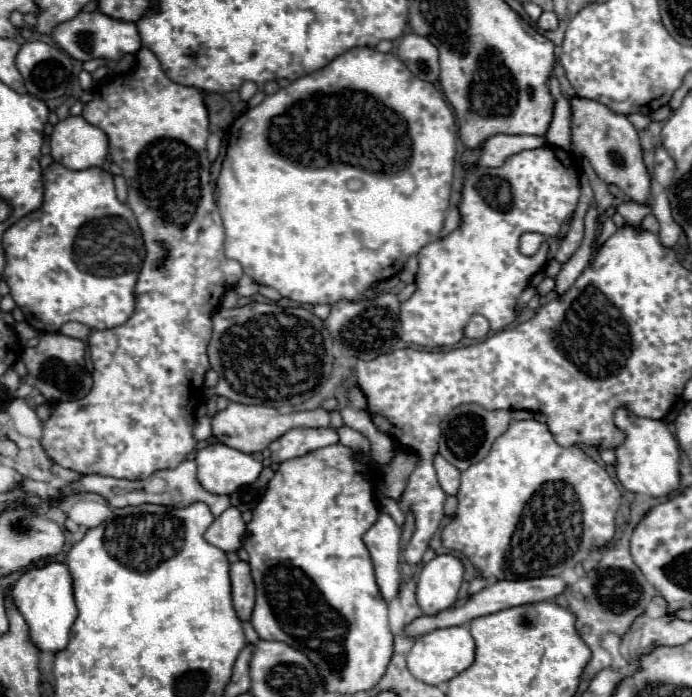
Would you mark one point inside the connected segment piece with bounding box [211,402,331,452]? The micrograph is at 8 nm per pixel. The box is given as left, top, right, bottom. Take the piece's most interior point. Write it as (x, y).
(260, 425)

